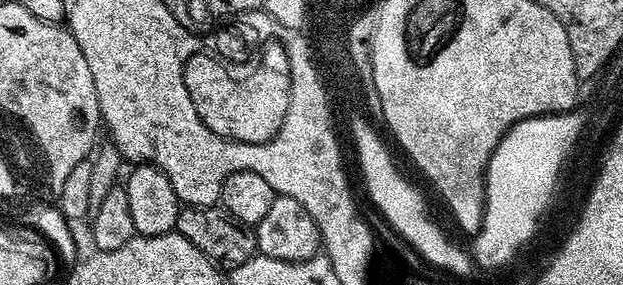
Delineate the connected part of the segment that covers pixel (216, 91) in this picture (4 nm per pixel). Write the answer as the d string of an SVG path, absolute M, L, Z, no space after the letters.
M268 47L265 53L266 57L258 67L258 72L245 70L213 54L208 56L205 50L198 51L197 55L185 63L185 85L187 94L191 94L191 102L195 102L195 114L199 114L199 118L203 118L205 125L215 134L244 144L265 144L283 126L287 115L291 78L285 72L285 59L281 56L280 48Z

